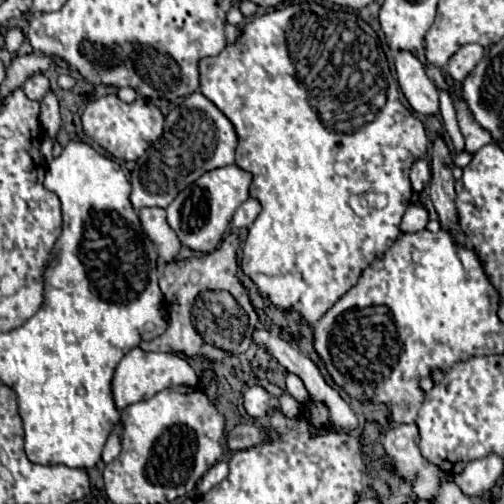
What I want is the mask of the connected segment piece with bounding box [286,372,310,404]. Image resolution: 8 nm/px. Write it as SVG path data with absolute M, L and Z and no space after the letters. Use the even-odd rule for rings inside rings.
M286 374L286 390L300 402L300 404L306 404L308 400L310 400L310 394L306 392L306 388L304 388L304 384L302 384L302 380L298 378L298 376L294 376L294 374Z

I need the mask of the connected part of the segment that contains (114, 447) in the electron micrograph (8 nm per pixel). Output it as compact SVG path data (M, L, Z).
M114 426L114 430L110 432L104 452L102 452L102 462L110 464L110 460L114 460L114 456L118 456L118 452L122 450L122 444L118 444L118 426Z

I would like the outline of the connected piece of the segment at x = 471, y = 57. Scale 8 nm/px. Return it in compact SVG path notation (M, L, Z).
M466 44L450 58L450 62L446 66L446 72L450 74L452 80L462 82L466 78L466 74L470 74L474 70L474 66L482 60L482 56L484 56L484 46Z

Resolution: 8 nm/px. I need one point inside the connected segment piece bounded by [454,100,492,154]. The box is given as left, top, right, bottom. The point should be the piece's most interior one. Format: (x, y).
(475, 137)

